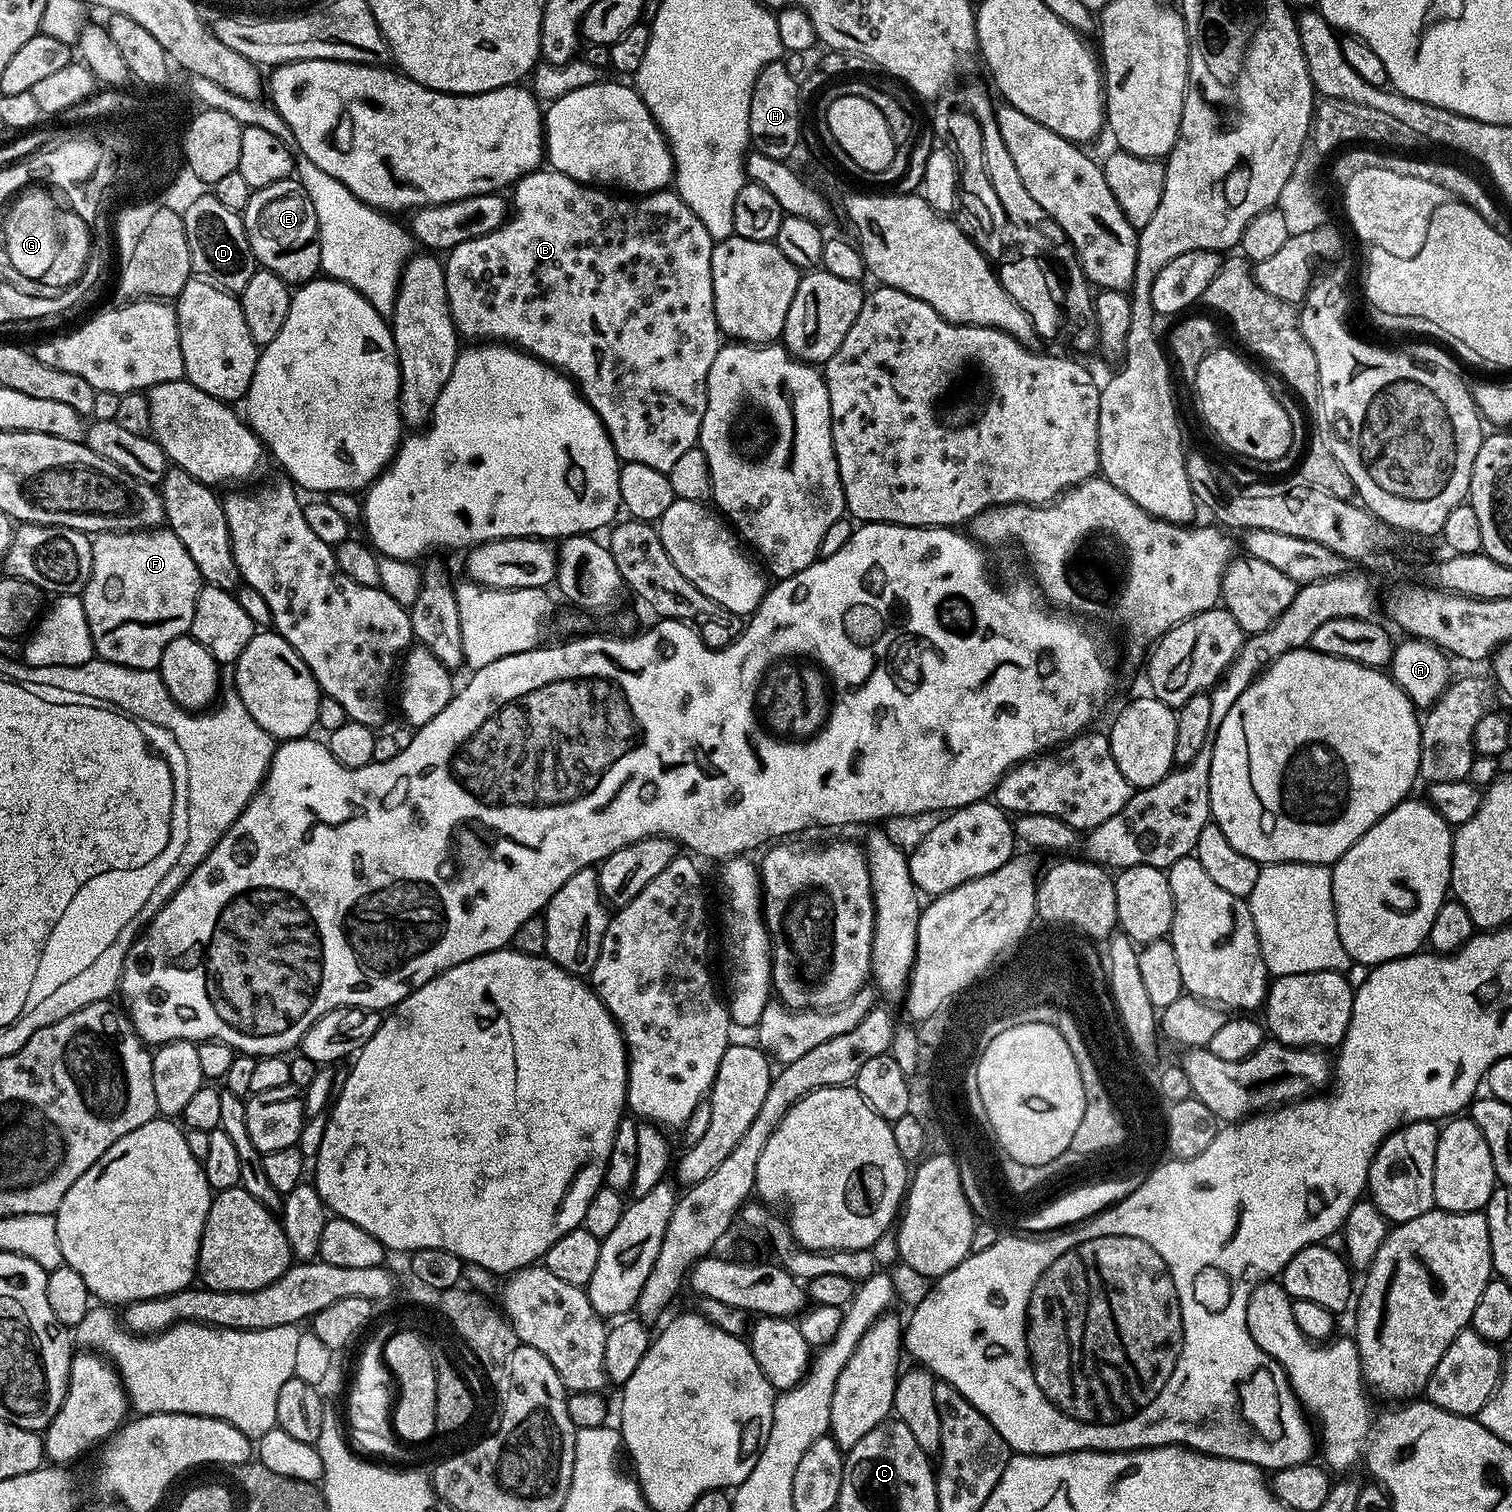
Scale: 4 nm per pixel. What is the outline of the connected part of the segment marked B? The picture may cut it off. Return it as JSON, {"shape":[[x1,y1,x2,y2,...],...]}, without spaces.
{"shape":[[537,170,521,176,511,189,510,208,512,213,502,227,454,246,443,261,446,294,457,333,465,341,468,339,468,342,503,342,513,345,559,368,571,376,580,391,588,397,592,409,604,423,604,429,608,431,621,461,642,463,667,473,670,466,678,462,680,455,697,447,702,430,702,414,706,414,710,366,714,366,714,358,718,358,722,343,722,333,714,314,712,236,706,234,706,226,698,222,694,210,690,210,690,206,686,206,686,202,682,202,675,191,649,192,629,198,624,194,613,194,600,186,579,184,574,178,551,170]]}

